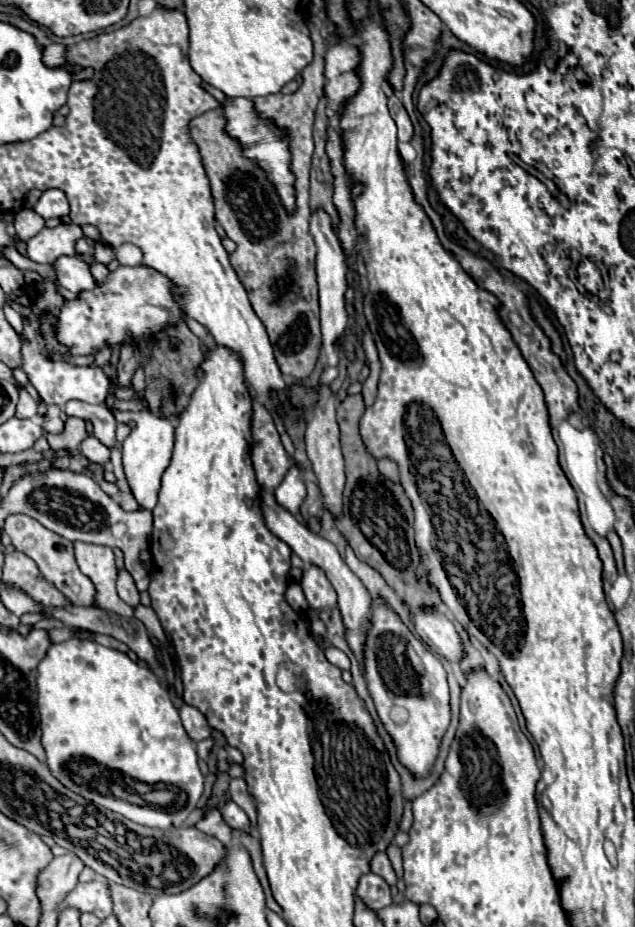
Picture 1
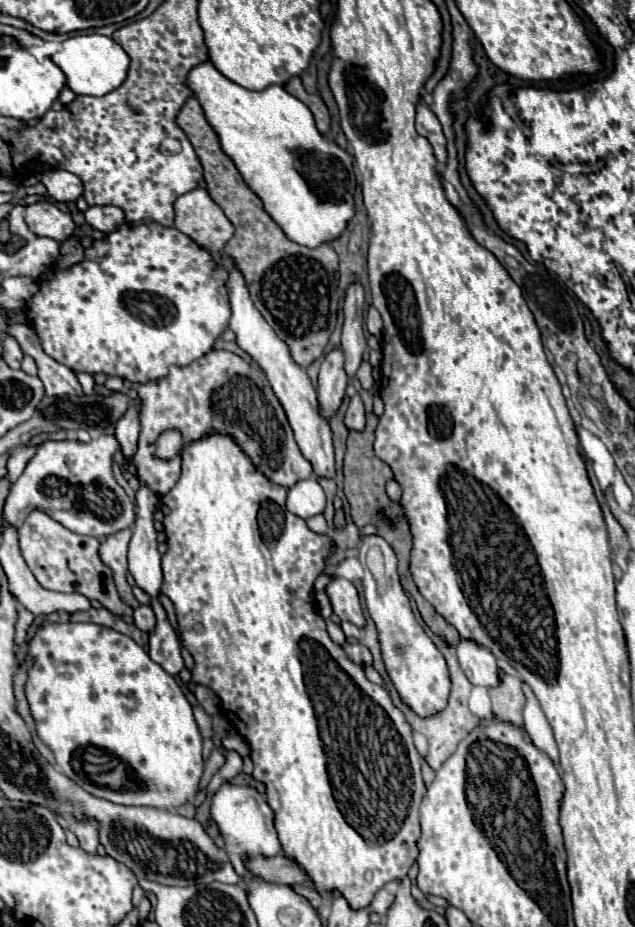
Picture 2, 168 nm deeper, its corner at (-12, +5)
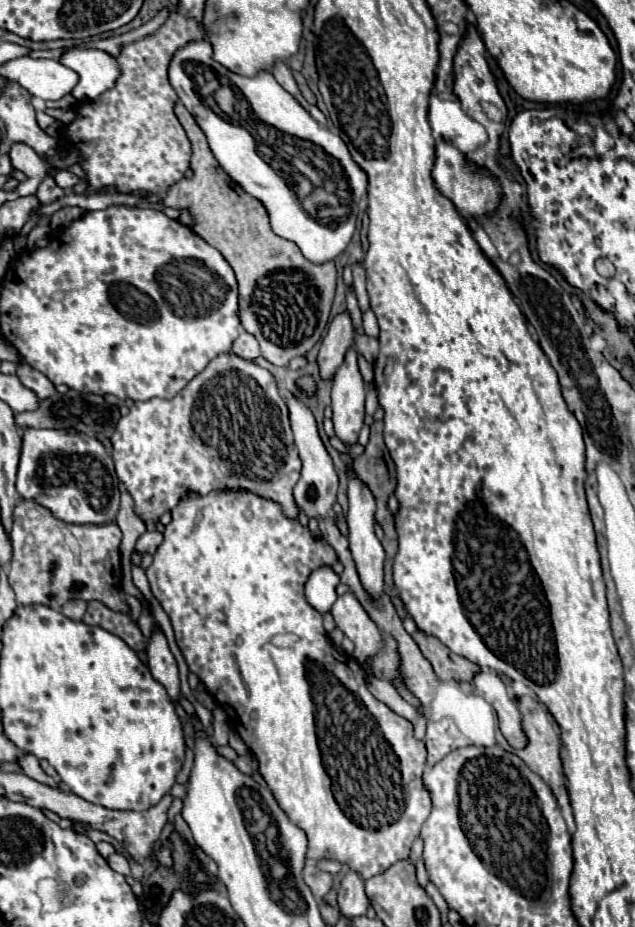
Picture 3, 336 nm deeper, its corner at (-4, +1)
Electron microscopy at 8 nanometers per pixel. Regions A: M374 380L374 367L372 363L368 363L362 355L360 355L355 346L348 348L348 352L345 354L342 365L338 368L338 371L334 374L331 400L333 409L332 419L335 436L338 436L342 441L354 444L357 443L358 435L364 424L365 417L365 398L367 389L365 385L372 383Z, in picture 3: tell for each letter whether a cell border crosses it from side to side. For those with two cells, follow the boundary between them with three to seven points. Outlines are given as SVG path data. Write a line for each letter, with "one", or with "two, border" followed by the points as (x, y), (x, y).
A: two, border (356, 351), (357, 368), (365, 384)

